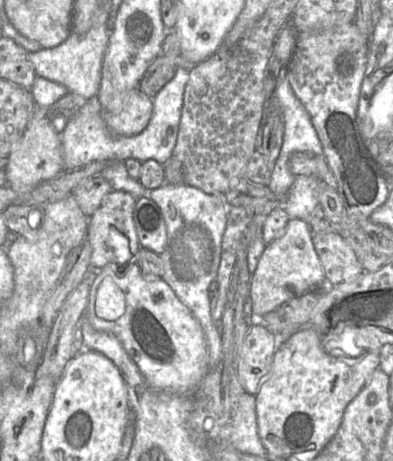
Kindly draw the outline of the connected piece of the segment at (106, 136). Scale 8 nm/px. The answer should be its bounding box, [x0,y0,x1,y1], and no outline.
[60,67,189,171]

